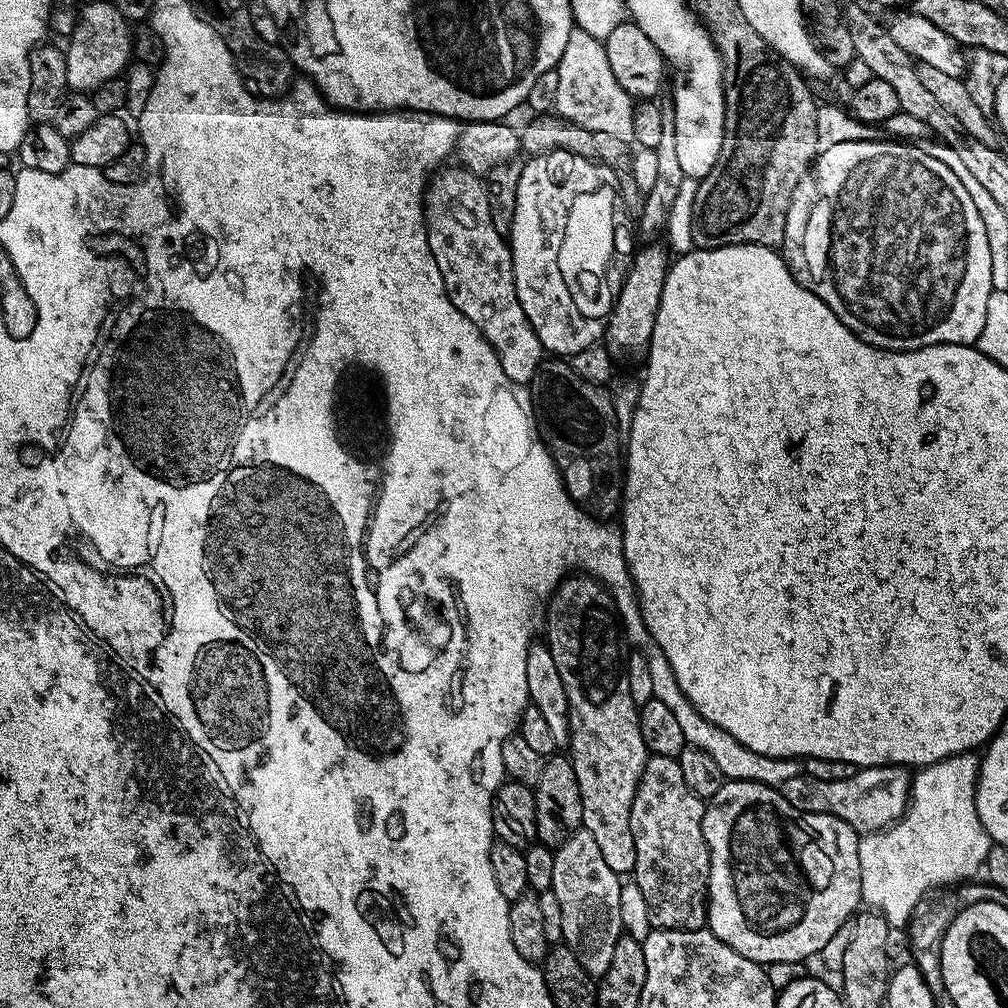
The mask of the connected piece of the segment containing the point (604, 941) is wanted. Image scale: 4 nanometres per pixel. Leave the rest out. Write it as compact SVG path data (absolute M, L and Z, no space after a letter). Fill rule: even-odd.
M586 831L575 832L565 844L555 849L554 882L551 890L558 898L562 910L563 943L574 950L574 958L594 978L606 974L614 955L614 946L618 946L624 932L622 914L618 914L618 894L621 877L602 858L594 834Z

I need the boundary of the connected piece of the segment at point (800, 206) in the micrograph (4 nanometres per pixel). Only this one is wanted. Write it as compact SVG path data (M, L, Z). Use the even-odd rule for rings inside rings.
M881 138L872 141L839 142L838 145L819 153L790 198L782 255L792 277L802 287L822 298L822 302L826 302L826 306L830 306L830 310L838 314L838 318L853 334L876 348L885 348L888 352L913 352L935 344L975 345L978 334L982 334L982 326L986 322L986 301L994 290L990 278L990 242L986 242L986 226L982 226L982 217L978 215L974 201L967 196L954 172L942 166L938 158L934 158L927 151L923 152L920 146Z

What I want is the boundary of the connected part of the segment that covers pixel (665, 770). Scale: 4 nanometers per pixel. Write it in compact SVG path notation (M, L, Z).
M649 755L634 794L634 806L630 810L630 834L634 834L636 871L634 882L650 906L650 922L653 929L683 929L701 931L707 925L708 875L710 854L704 837L704 810L706 804L686 786L682 778L682 766L675 756Z

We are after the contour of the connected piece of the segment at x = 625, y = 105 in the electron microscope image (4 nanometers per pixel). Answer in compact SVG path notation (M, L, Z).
M573 27L566 41L566 50L562 50L560 61L554 69L558 74L558 94L556 95L555 115L566 118L578 126L598 134L610 134L613 138L635 141L633 97L618 86L614 72L610 70L610 60L606 58L604 42L588 34L586 30Z

